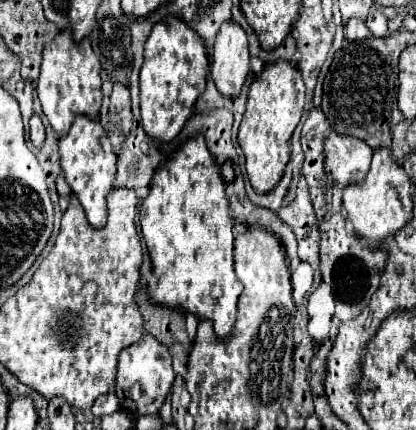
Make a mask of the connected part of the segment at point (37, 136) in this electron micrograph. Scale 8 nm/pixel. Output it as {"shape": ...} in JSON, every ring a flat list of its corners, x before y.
{"shape":[[34,114,34,116,32,116,32,120,30,120,30,140,32,140,32,144,34,144,36,148,42,148,44,138,46,138,44,124,42,124,40,116,38,116,38,114]]}

